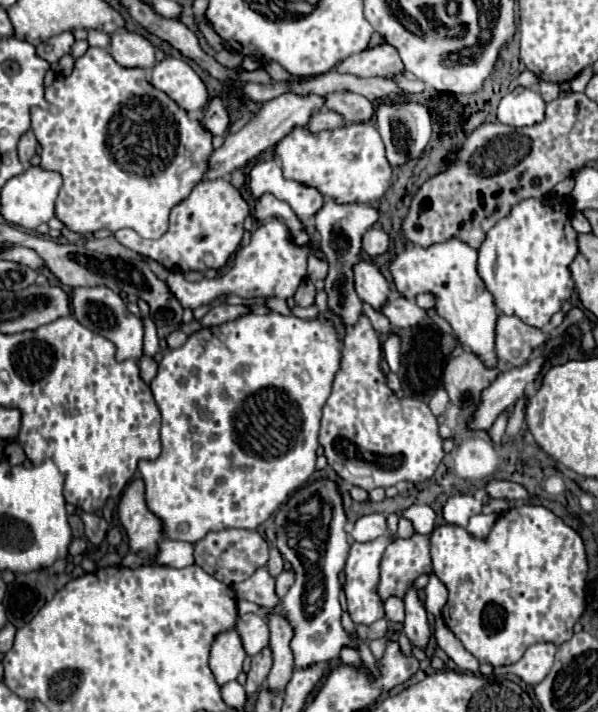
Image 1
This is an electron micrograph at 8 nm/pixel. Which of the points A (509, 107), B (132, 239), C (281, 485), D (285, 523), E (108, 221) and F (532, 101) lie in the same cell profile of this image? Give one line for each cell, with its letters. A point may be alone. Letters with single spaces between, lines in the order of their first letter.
A F
B
C
D
E

